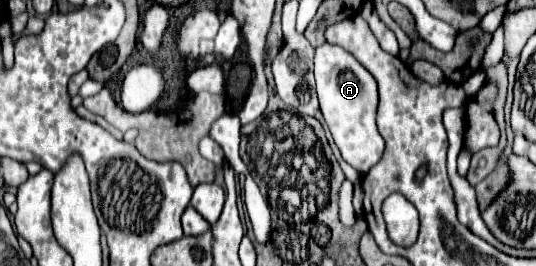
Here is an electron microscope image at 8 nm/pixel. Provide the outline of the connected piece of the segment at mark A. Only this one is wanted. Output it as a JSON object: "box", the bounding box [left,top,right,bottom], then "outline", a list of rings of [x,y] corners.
{"box":[314,44,384,214],"outline":[[[322,44],[316,48],[314,56],[314,76],[316,92],[320,98],[320,110],[332,132],[336,146],[342,152],[342,158],[358,170],[358,180],[354,184],[354,210],[362,214],[362,178],[372,166],[382,158],[384,140],[376,126],[378,112],[378,84],[374,76],[344,48],[336,44]]]}

